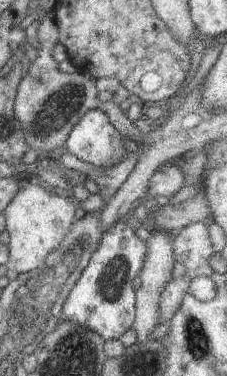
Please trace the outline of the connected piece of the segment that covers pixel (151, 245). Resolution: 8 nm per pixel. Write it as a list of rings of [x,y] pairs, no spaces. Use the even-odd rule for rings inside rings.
[[[153,227],[150,228],[151,235],[146,241],[146,262],[144,262],[144,266],[140,271],[140,288],[135,291],[136,296],[136,314],[134,319],[134,332],[136,332],[137,342],[146,342],[148,341],[154,332],[154,328],[158,326],[160,322],[160,310],[158,310],[158,302],[160,300],[160,296],[162,291],[168,286],[168,282],[172,278],[172,270],[174,269],[174,264],[176,260],[174,260],[174,235],[175,233],[168,233],[160,231],[159,229],[155,229]]]

